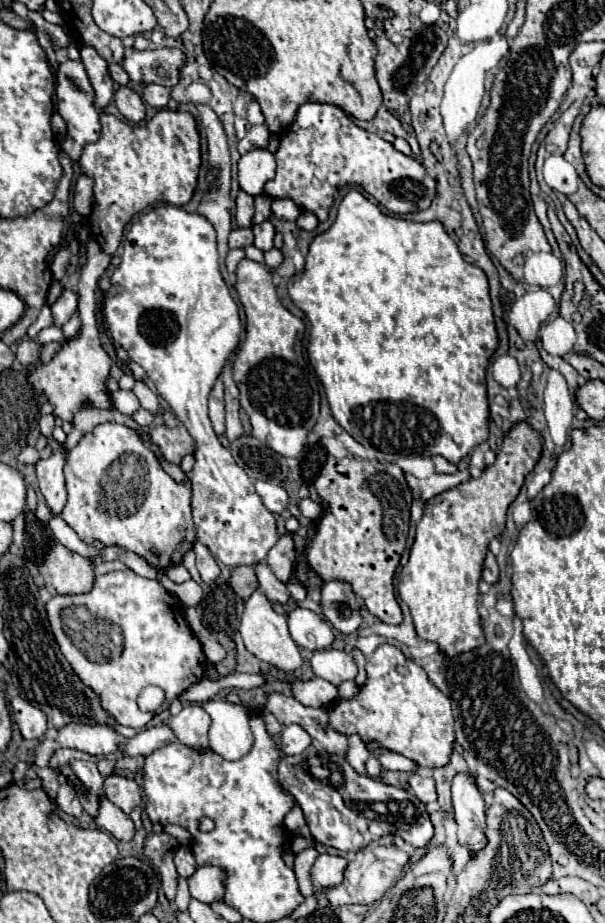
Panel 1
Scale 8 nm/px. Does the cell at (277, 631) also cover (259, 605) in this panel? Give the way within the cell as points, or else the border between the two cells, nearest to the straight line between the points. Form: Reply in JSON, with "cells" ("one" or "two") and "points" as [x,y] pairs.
{"cells":"one","points":[[272,631]]}

